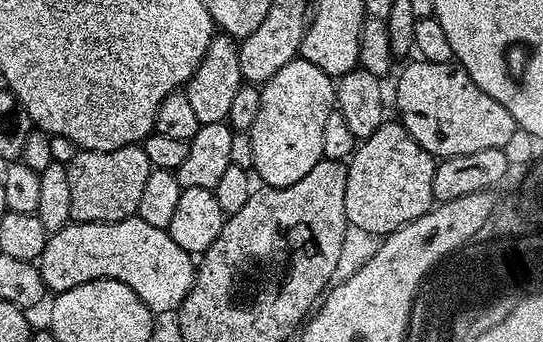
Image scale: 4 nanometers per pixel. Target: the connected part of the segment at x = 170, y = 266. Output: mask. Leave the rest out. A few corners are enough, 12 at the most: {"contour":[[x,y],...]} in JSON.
{"contour":[[138,215],[68,223],[37,267],[52,293],[90,280],[129,286],[174,313],[192,253]]}

